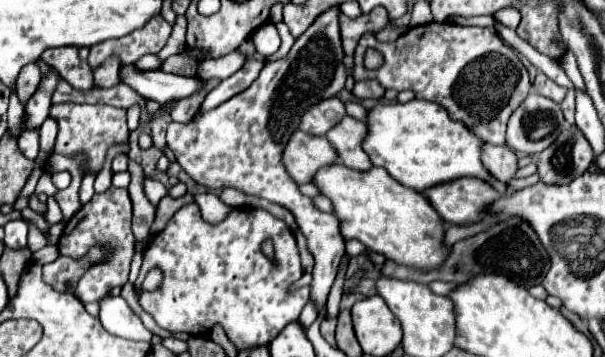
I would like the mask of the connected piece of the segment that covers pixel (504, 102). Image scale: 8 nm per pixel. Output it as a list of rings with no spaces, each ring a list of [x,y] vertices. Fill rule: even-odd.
[[[428,23],[420,27],[408,29],[404,35],[400,35],[394,43],[380,43],[372,33],[366,33],[354,53],[354,79],[378,79],[384,89],[412,89],[418,99],[426,99],[432,103],[442,105],[450,119],[464,123],[476,137],[480,137],[484,143],[490,145],[504,145],[504,135],[506,135],[506,123],[510,115],[520,107],[520,103],[528,97],[530,93],[530,79],[528,71],[518,59],[516,51],[506,45],[492,27],[464,27],[456,23]],[[368,49],[376,49],[382,53],[384,63],[378,69],[366,69],[364,67],[364,55]]]

